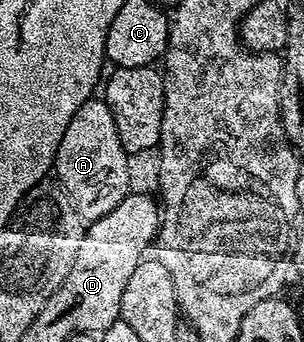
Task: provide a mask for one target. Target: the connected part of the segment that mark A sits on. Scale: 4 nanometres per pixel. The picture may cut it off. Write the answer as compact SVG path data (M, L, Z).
M92 97L84 101L81 109L73 113L73 121L69 121L55 154L53 175L79 218L90 221L105 217L105 213L113 213L128 195L131 171L127 162L129 156L121 145L121 137L117 137L113 113L102 98Z

